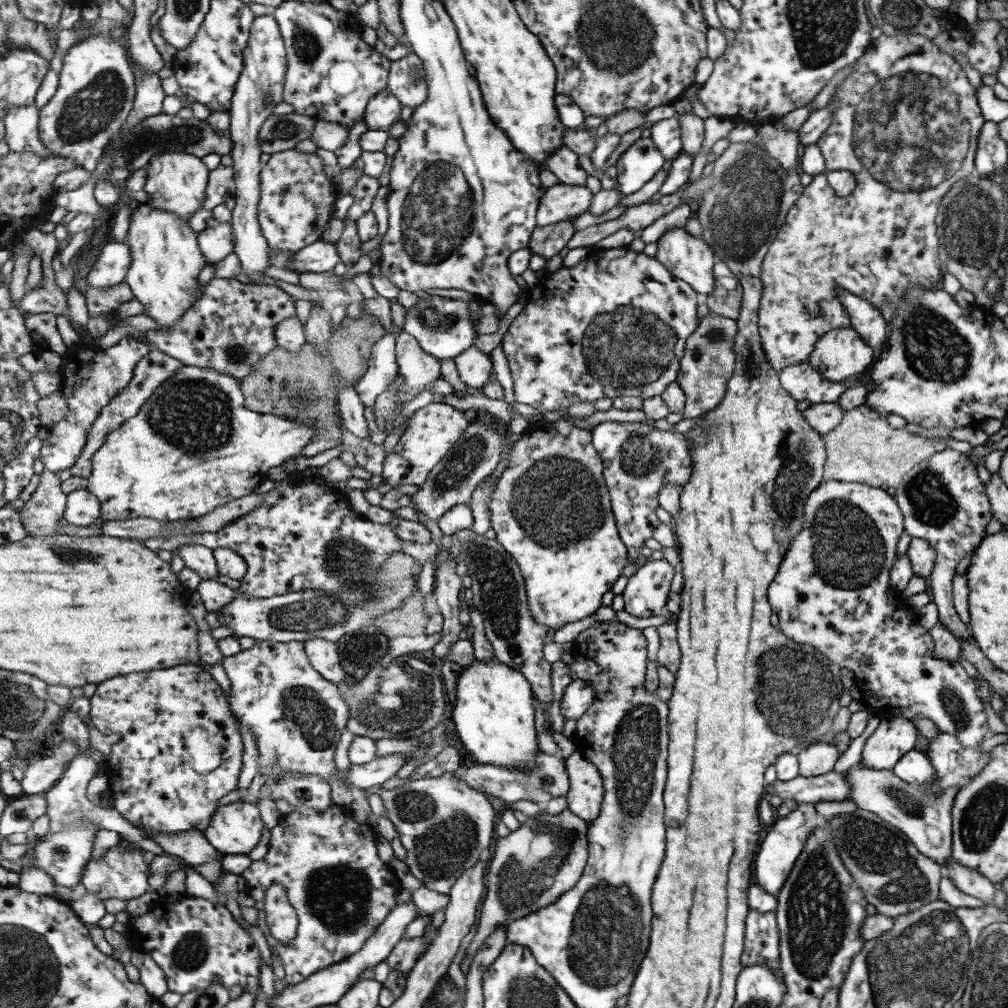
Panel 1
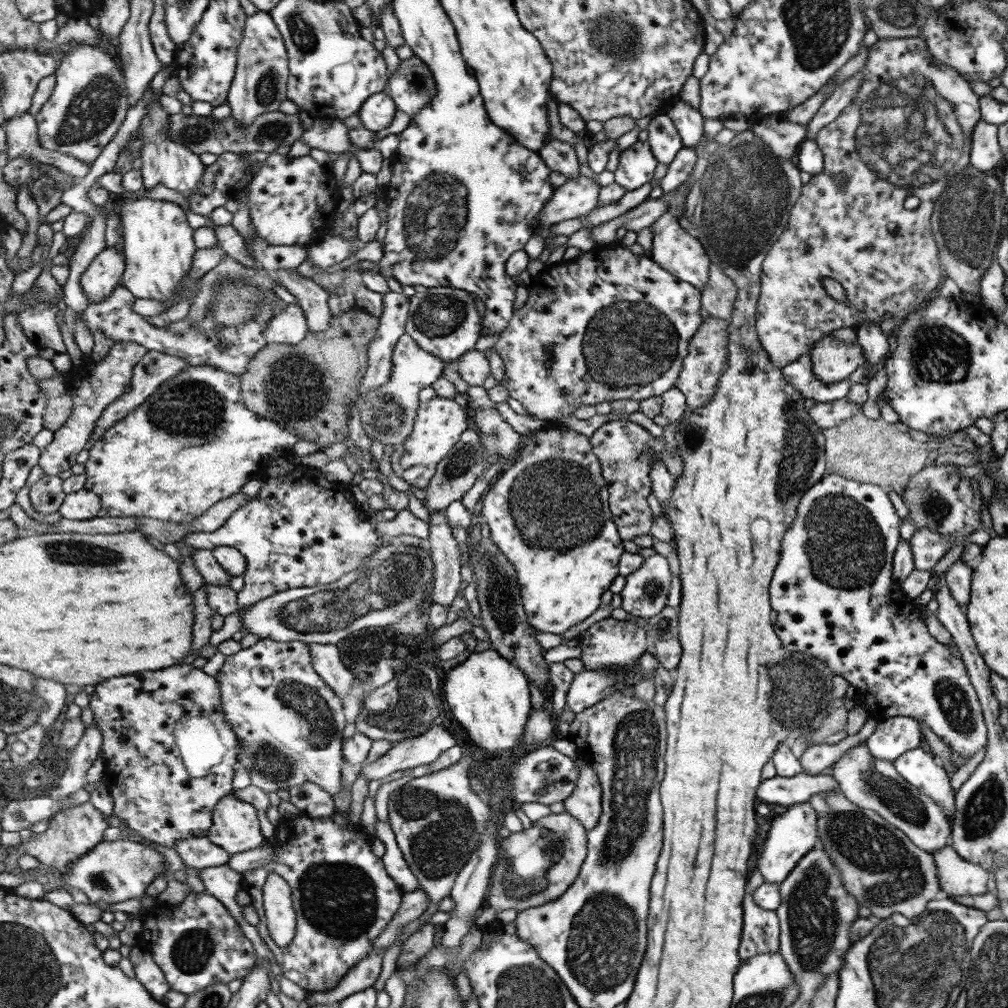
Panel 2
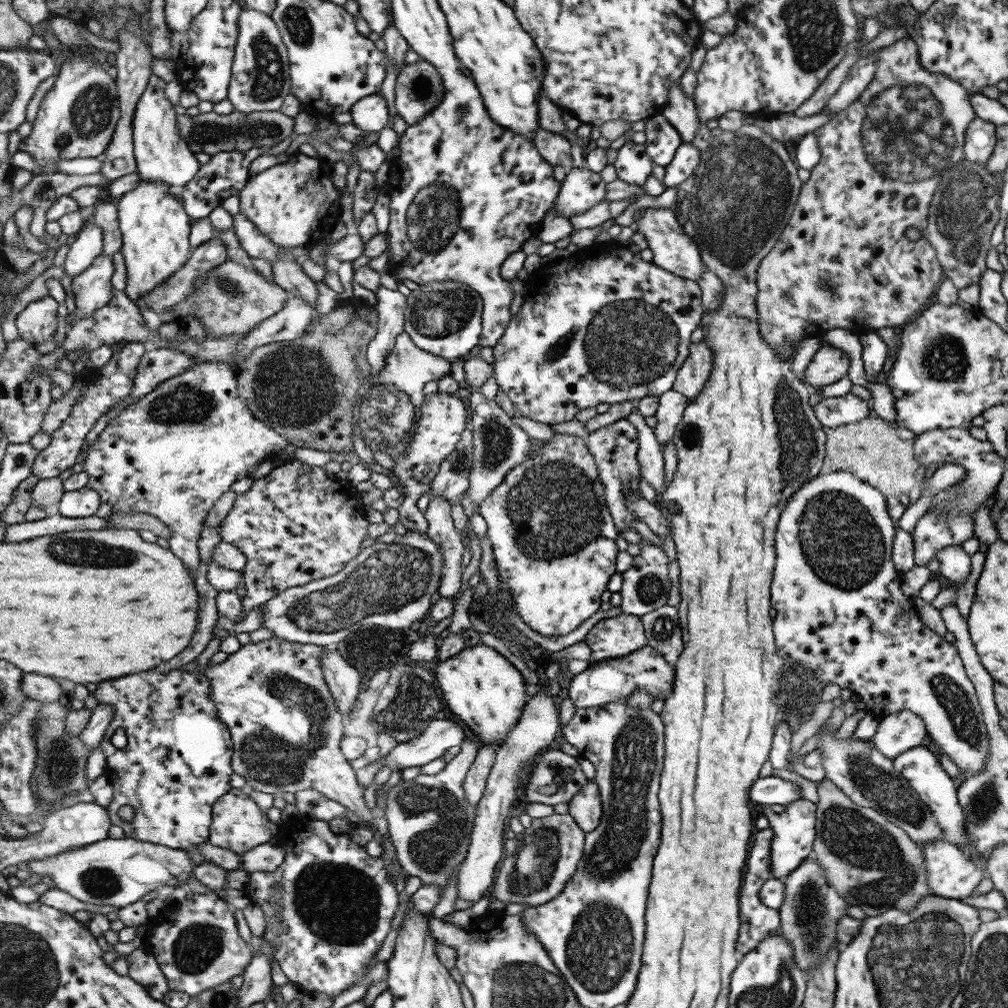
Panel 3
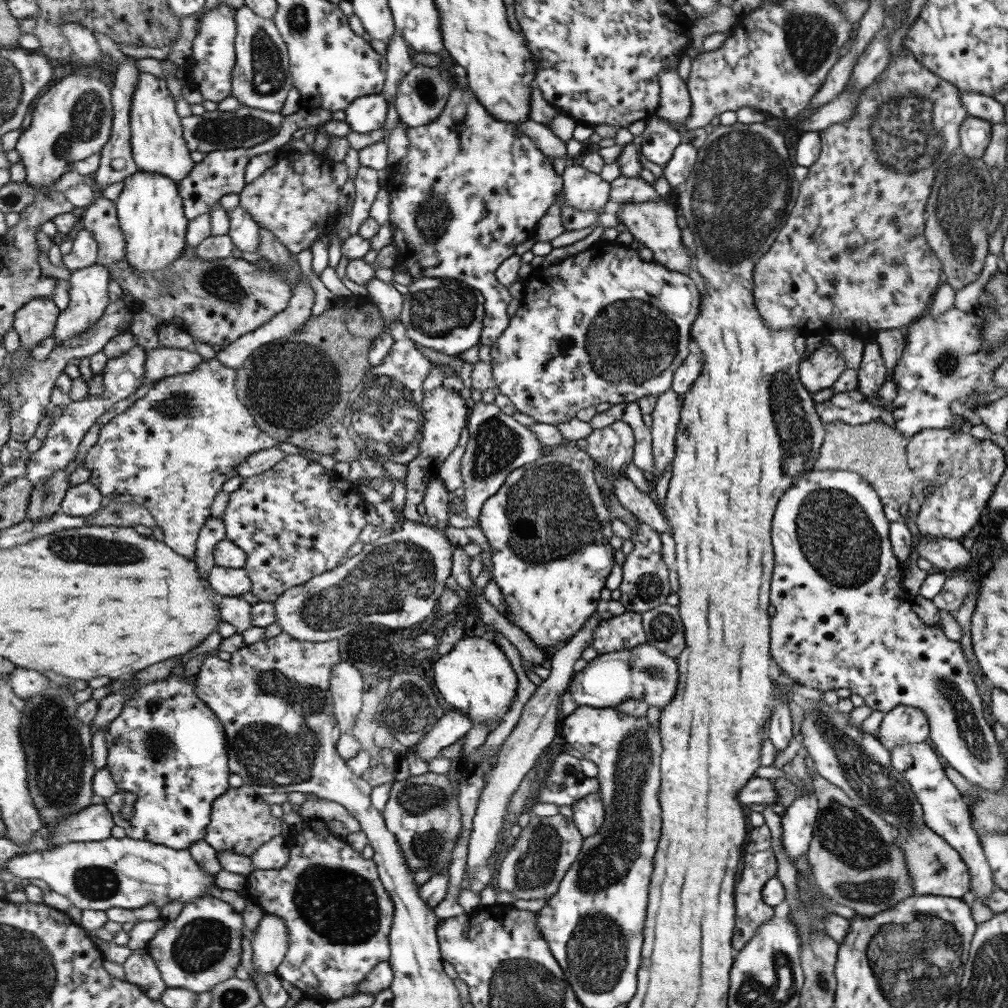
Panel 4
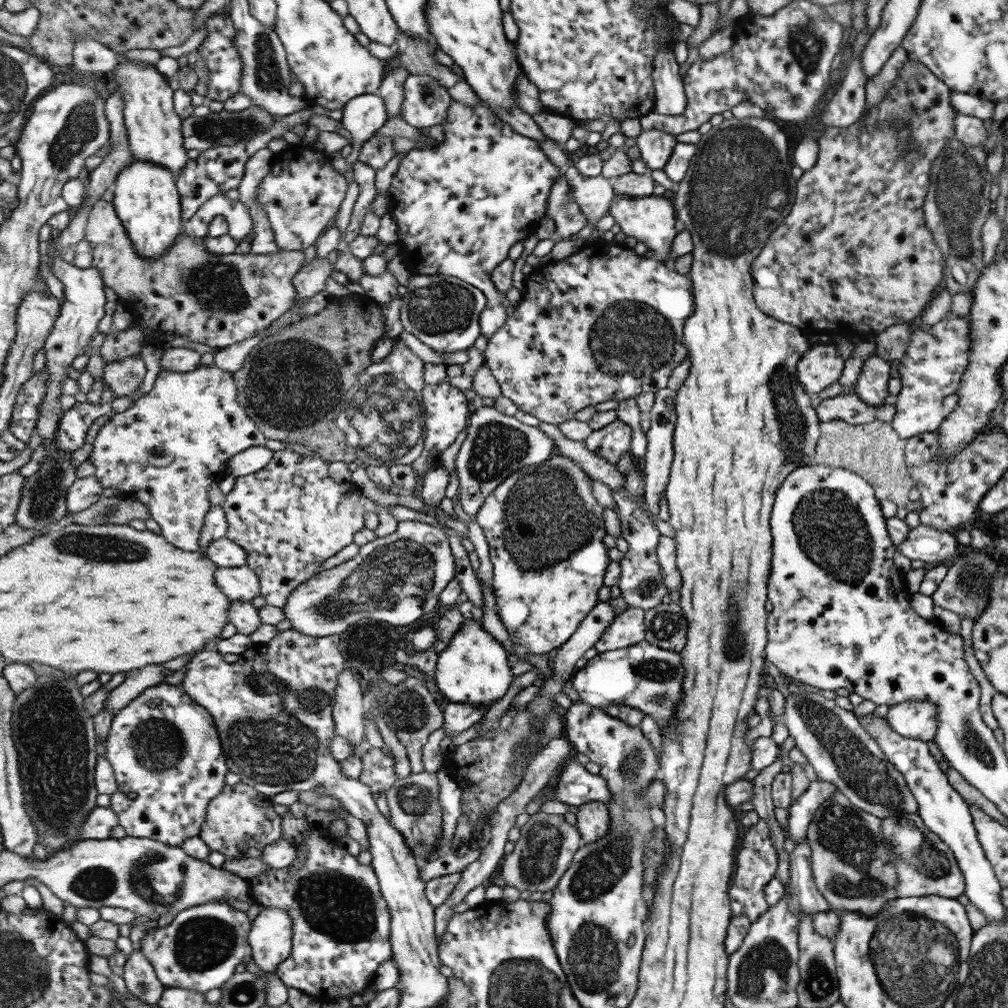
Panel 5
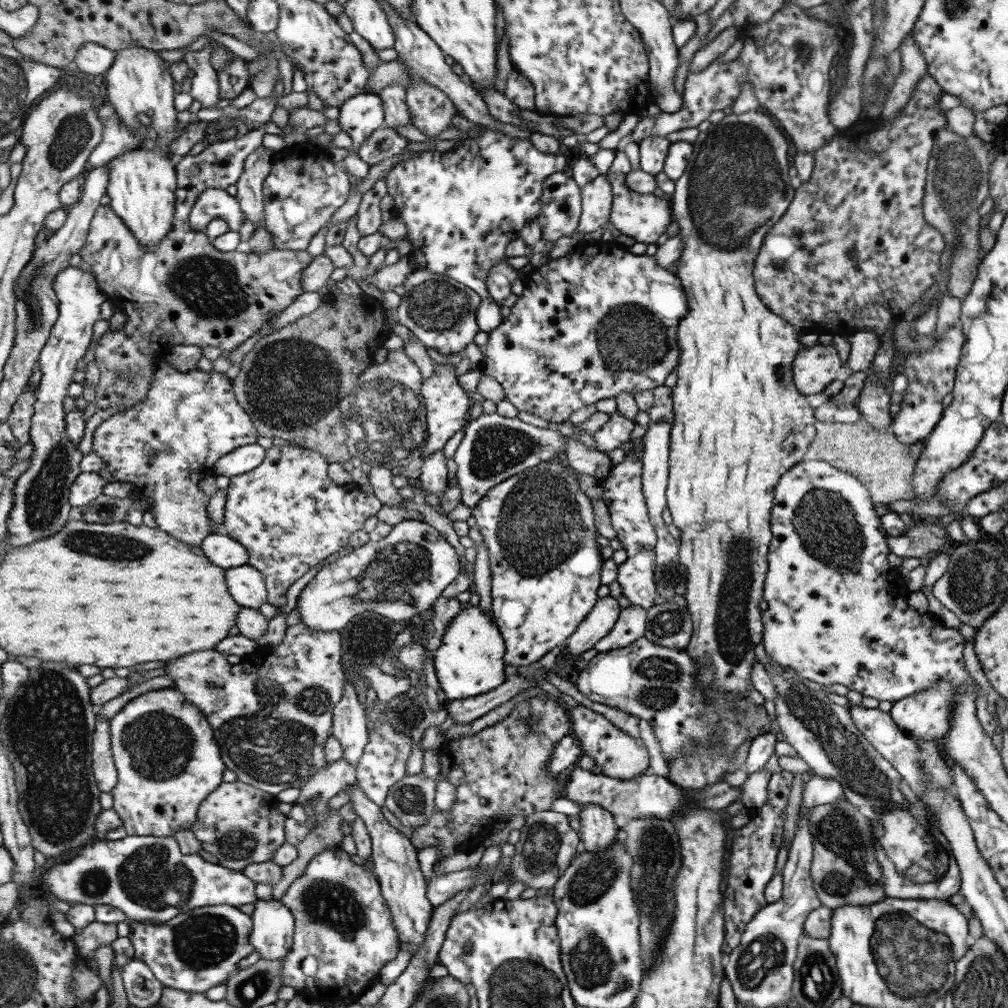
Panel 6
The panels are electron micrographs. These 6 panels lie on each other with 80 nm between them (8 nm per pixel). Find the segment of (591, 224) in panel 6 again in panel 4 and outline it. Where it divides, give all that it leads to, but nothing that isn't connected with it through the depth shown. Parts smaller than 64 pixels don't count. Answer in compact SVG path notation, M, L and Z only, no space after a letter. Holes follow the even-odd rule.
M577 163L566 166L564 197L569 206L582 211L601 210L609 202L612 182Z

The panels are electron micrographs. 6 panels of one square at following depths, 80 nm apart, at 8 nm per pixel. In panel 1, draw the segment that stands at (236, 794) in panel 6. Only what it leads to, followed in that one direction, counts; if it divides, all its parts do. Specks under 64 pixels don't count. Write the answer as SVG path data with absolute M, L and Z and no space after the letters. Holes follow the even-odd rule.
M235 801L218 807L213 815L211 826L203 833L212 842L216 850L220 850L223 855L249 854L251 850L257 848L259 840L263 838L263 830L265 830L265 824L261 820L261 812L259 812L257 805Z

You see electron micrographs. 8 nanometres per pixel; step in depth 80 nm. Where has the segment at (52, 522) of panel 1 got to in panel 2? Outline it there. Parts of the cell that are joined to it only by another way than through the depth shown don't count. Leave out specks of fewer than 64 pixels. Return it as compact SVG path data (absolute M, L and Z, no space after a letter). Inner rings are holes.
M49 476L32 484L28 493L30 507L36 513L53 514L60 512L65 502L64 480L59 476Z

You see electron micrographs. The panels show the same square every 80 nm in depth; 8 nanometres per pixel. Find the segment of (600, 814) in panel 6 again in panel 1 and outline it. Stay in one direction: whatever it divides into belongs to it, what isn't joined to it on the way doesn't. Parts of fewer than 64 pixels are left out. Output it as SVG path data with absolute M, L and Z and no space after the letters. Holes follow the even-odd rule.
M579 751L569 756L566 766L571 781L567 808L591 825L600 816L604 802L604 779L597 766Z

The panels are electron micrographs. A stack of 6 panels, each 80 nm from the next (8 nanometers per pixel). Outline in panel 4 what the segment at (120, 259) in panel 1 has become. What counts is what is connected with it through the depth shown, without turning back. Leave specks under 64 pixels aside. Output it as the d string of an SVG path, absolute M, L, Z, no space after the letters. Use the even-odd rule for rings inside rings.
M95 263L81 270L69 271L71 272L69 279L71 286L68 290L69 303L68 307L60 312L54 334L57 348L64 342L79 336L83 330L93 328L104 317L106 309L111 304L111 298L109 298L111 270L108 266Z

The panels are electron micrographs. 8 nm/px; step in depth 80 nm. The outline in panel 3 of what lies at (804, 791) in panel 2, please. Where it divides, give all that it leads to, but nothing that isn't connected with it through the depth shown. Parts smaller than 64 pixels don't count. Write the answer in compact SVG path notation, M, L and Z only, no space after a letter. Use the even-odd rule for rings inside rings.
M772 775L757 777L749 786L747 796L756 804L780 804L784 807L801 798L797 785Z

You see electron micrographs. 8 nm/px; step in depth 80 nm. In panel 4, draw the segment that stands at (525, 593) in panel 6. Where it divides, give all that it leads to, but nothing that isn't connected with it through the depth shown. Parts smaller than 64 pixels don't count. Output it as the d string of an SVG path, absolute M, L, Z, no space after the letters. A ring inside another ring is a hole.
M568 440L566 444L550 448L547 454L543 455L539 460L535 460L517 470L514 470L504 483L504 486L493 496L487 500L484 505L480 521L480 529L485 534L492 552L493 579L500 588L500 592L504 598L508 610L508 621L519 629L521 629L534 644L543 650L547 646L556 646L560 642L568 641L574 634L580 633L583 626L603 608L601 601L601 592L605 588L607 576L611 574L615 563L615 550L609 544L609 540L613 538L613 530L611 530L611 512L607 510L607 500L604 496L604 490L601 486L601 479L596 476L595 459L580 443L575 440Z

